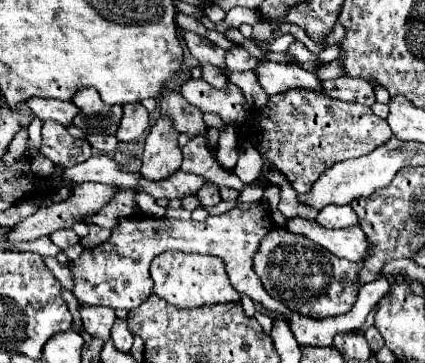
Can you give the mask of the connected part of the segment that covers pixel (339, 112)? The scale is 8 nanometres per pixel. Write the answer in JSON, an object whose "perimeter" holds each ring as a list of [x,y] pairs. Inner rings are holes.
{"perimeter":[[[291,90],[275,94],[267,106],[251,114],[249,120],[255,120],[255,128],[261,132],[257,144],[259,152],[287,176],[297,192],[307,192],[331,164],[363,156],[393,136],[389,124],[375,116],[369,106],[339,102],[321,92]]]}

